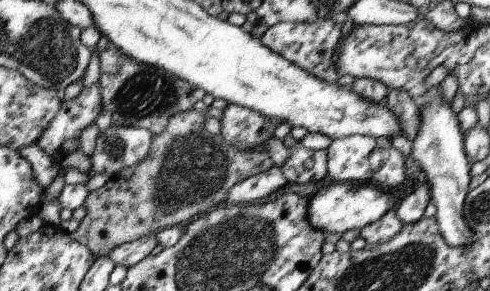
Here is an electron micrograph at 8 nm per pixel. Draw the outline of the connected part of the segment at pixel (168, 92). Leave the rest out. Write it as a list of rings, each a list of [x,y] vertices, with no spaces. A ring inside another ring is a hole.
[[[106,37],[96,43],[98,59],[100,59],[100,99],[102,109],[112,113],[112,125],[128,125],[148,129],[152,135],[158,135],[168,125],[168,119],[180,111],[192,109],[196,101],[200,101],[206,93],[198,87],[192,87],[184,79],[176,79],[168,75],[168,71],[160,67],[150,67],[134,61],[132,57],[120,53]]]

